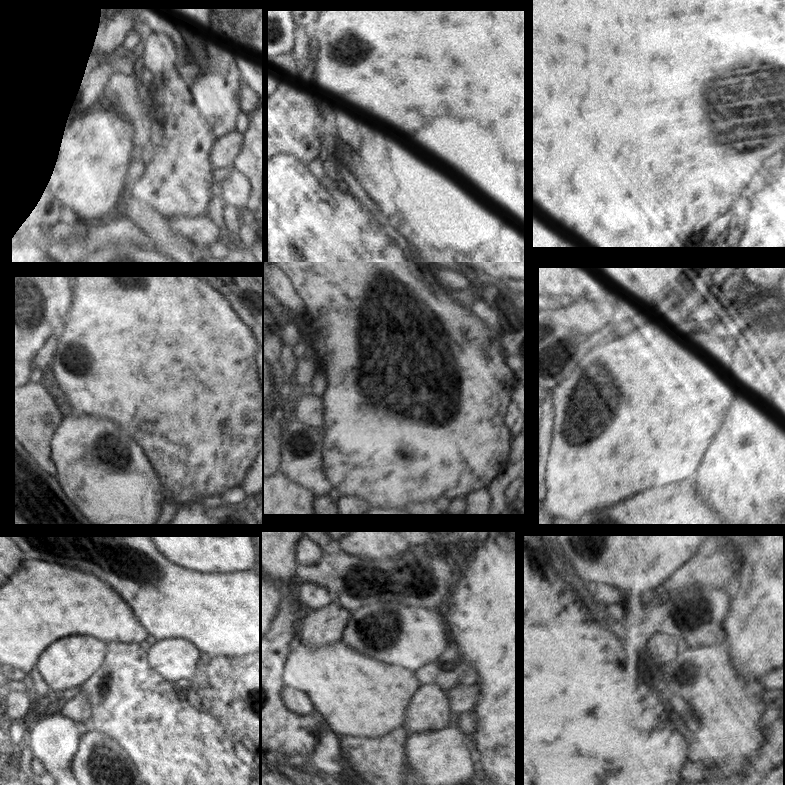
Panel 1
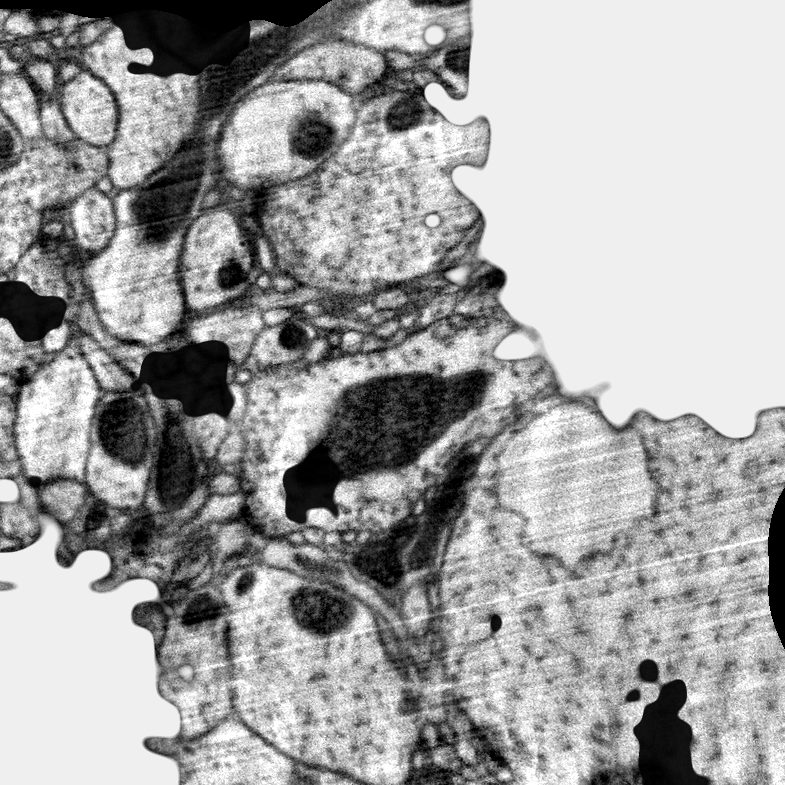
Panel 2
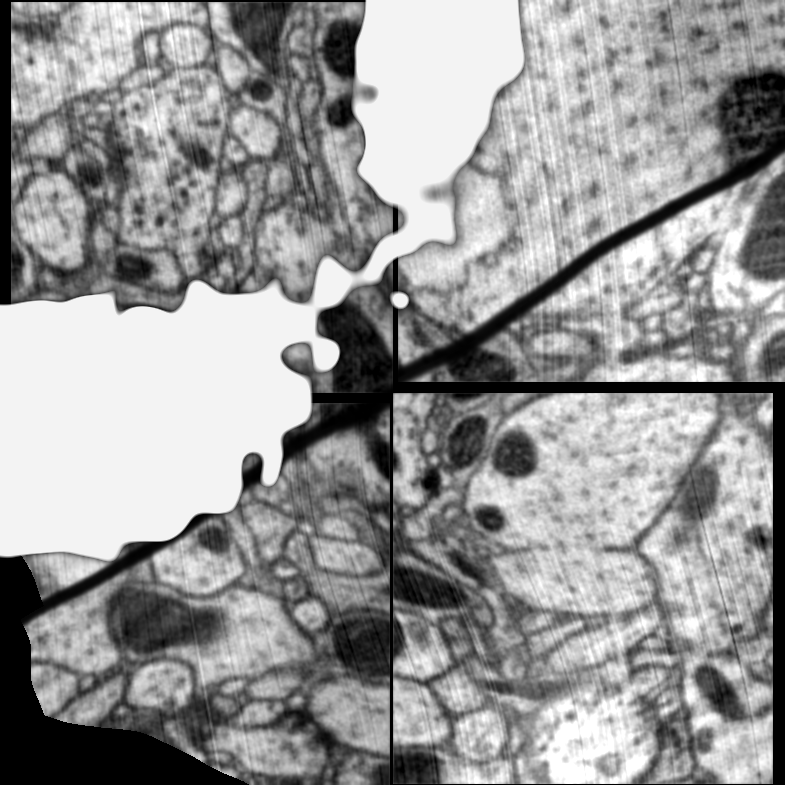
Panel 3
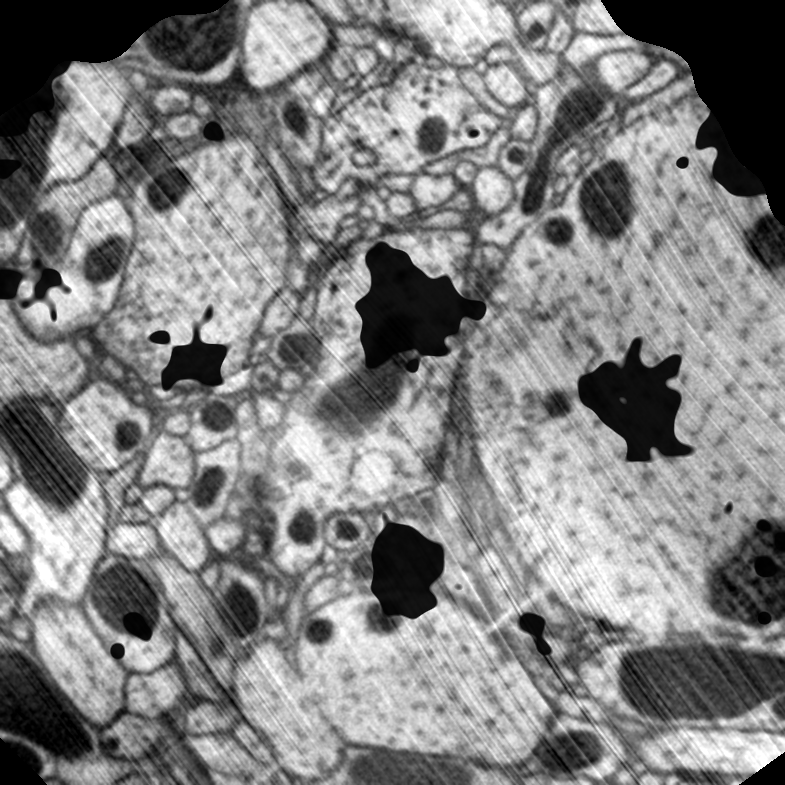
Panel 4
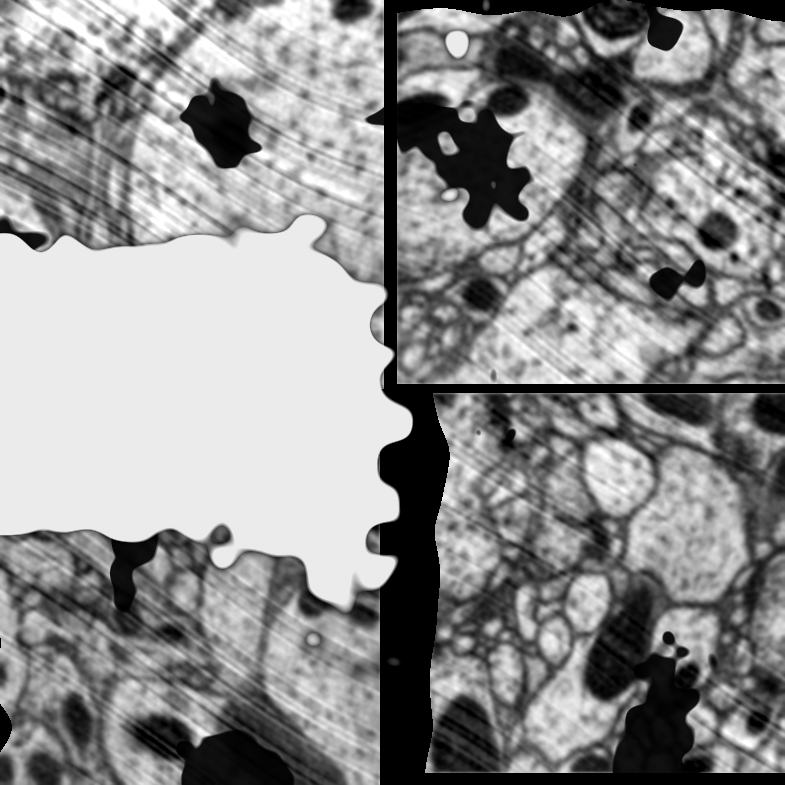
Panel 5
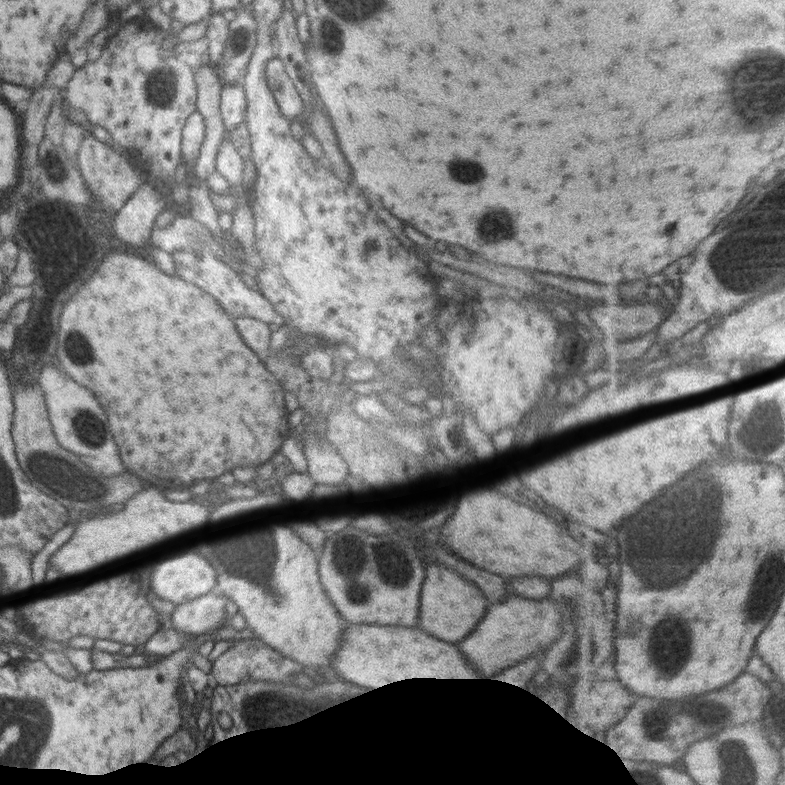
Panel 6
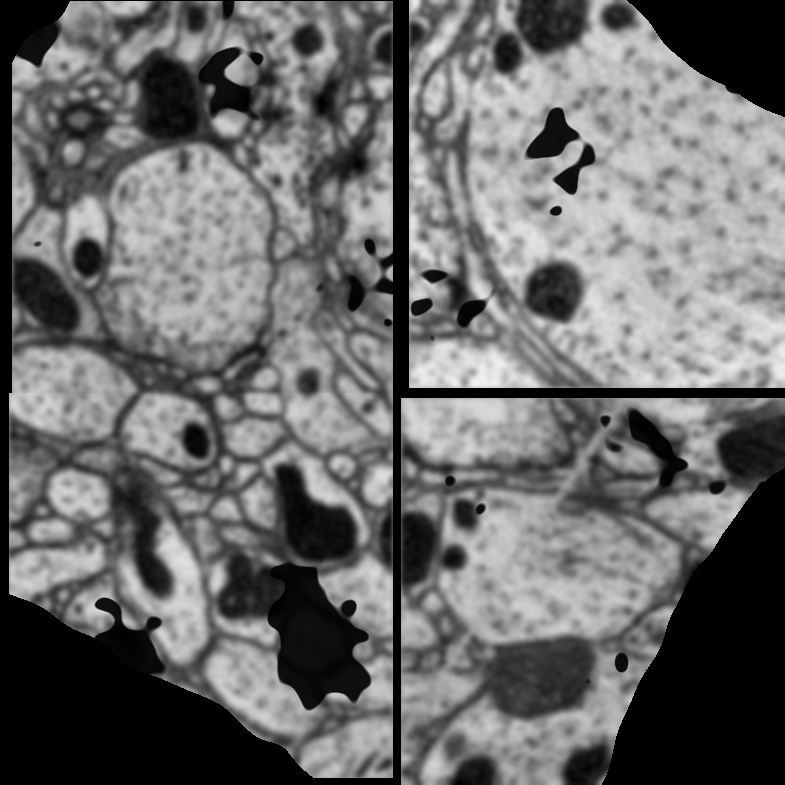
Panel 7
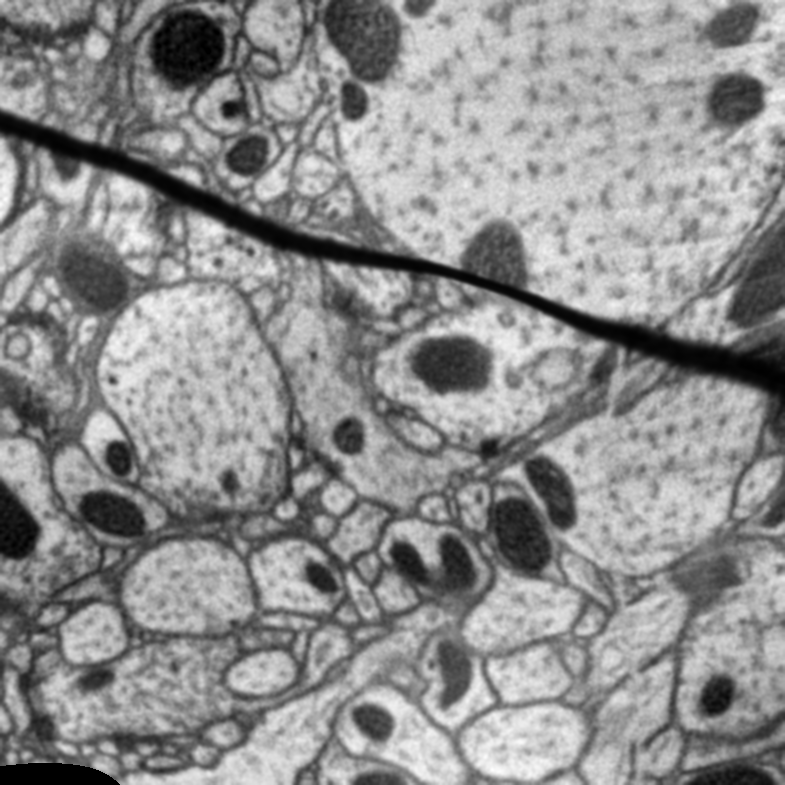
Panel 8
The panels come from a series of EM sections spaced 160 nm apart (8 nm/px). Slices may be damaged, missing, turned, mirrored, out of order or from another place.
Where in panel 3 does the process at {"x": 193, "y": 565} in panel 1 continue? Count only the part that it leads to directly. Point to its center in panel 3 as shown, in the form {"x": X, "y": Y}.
{"x": 201, "y": 557}

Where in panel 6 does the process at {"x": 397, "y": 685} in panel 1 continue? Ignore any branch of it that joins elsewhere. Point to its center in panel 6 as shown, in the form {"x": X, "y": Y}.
{"x": 415, "y": 666}

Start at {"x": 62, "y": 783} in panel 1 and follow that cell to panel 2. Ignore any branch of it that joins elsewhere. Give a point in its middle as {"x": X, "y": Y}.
{"x": 17, "y": 98}

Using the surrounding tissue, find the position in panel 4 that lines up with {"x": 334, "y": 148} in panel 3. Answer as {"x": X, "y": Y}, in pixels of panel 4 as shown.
{"x": 525, "y": 241}

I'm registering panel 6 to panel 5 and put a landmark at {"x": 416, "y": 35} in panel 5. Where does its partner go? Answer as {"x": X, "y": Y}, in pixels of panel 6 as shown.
{"x": 7, "y": 430}

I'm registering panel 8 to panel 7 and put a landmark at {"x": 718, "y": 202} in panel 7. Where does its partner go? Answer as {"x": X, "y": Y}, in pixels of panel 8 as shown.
{"x": 587, "y": 100}

